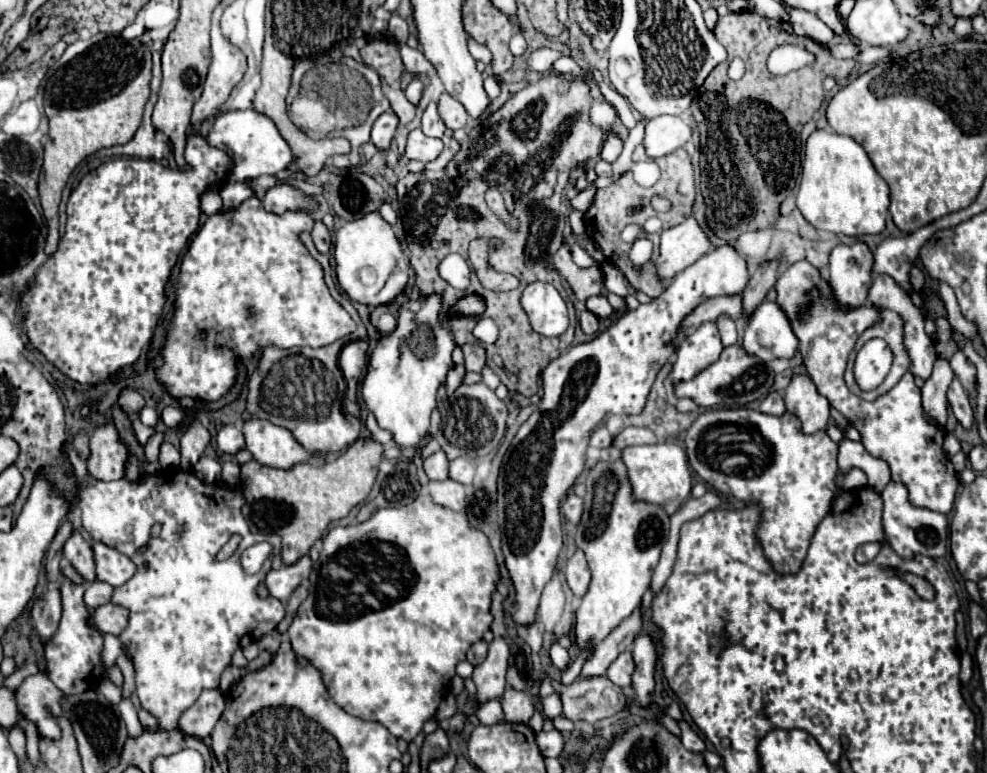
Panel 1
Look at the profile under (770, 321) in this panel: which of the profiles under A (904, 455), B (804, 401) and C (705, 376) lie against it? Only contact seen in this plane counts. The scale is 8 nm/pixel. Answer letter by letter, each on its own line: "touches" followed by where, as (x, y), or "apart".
A: touches (790, 325)
B: apart
C: touches (752, 355)

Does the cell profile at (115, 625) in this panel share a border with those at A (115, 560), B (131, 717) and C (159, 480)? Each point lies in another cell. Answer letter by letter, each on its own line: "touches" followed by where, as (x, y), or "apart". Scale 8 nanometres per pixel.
A: apart
B: apart
C: touches (128, 614)

